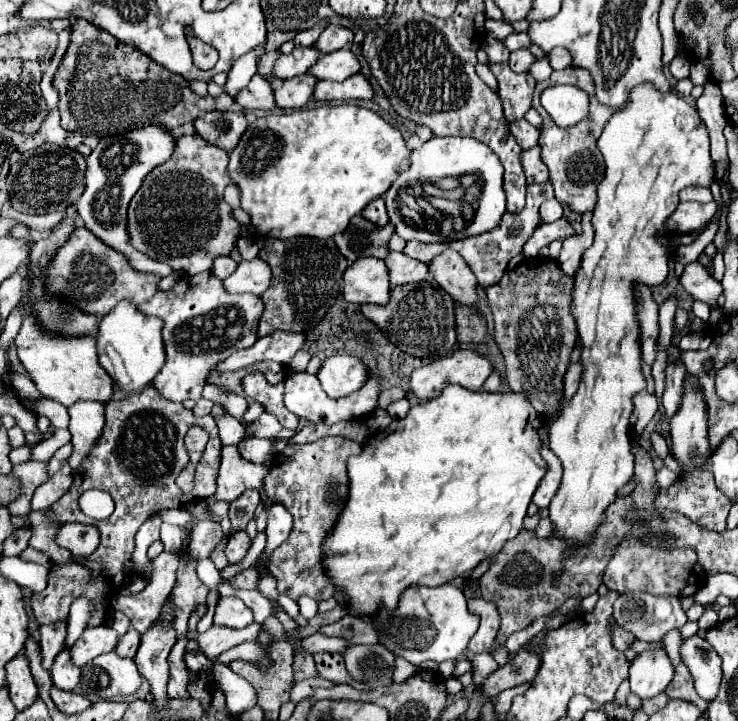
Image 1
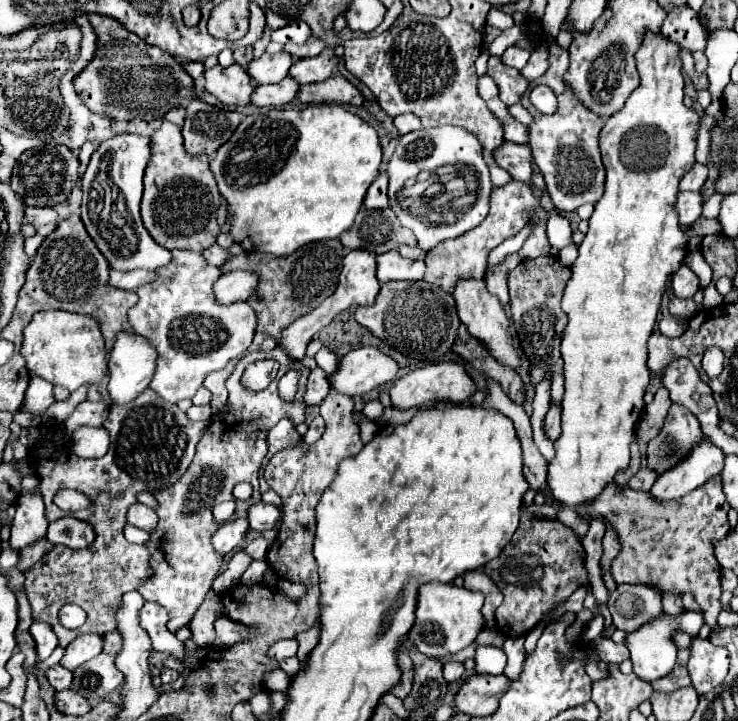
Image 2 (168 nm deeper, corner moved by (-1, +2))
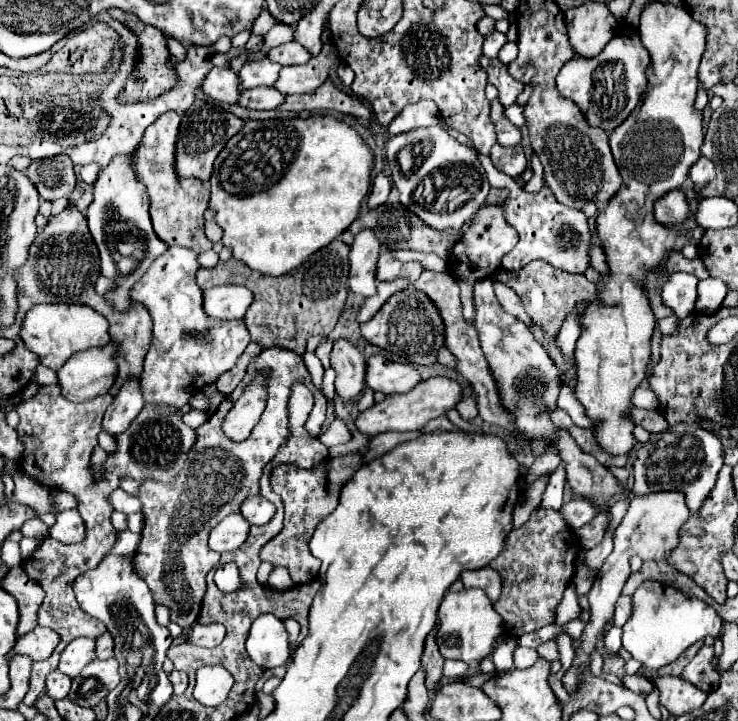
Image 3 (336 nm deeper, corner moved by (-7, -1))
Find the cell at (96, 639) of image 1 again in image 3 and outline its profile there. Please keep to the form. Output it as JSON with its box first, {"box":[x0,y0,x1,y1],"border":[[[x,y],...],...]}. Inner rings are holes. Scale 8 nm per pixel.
{"box":[59,637,95,677],"border":[[[79,637],[75,639],[63,653],[61,653],[61,661],[59,661],[59,671],[75,677],[79,675],[79,671],[91,663],[91,659],[95,659],[95,639],[87,639],[87,637]]]}

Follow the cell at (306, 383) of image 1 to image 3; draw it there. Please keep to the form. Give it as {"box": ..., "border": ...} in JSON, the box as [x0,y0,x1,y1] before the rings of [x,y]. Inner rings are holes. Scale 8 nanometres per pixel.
{"box":[322,367,336,402],"border":[[[330,367],[325,370],[322,381],[323,395],[328,402],[333,402],[335,397],[334,380],[336,374],[335,371]]]}

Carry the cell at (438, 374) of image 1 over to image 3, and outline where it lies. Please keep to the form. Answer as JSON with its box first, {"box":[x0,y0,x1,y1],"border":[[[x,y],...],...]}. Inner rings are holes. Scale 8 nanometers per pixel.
{"box":[355,377,463,435],"border":[[[429,377],[419,381],[409,393],[403,395],[387,395],[383,403],[373,405],[365,413],[359,413],[355,425],[359,431],[367,435],[377,435],[383,431],[417,431],[427,421],[447,413],[449,409],[455,409],[457,403],[463,399],[463,387],[449,377]]]}

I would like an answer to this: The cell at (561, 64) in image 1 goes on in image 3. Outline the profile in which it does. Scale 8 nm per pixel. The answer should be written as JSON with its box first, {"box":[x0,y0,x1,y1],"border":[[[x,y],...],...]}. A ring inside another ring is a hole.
{"box":[563,3,617,57],"border":[[[583,3],[567,9],[563,15],[571,45],[581,57],[599,55],[617,29],[615,17],[607,9],[607,3]]]}

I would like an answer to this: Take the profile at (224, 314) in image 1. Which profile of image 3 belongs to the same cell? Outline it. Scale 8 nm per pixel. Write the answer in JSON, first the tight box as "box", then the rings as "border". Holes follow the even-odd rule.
{"box":[131,247,251,409],"border":[[[169,247],[131,289],[131,299],[143,303],[153,319],[153,339],[141,373],[145,403],[165,403],[181,409],[189,403],[191,395],[231,371],[251,341],[243,319],[207,319],[203,311],[203,291],[195,283],[195,275],[201,269],[197,257],[199,255],[187,247]]]}

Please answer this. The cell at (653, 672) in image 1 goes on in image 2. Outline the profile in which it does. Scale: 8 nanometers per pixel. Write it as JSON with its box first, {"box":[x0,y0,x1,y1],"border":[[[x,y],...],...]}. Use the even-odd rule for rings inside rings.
{"box":[625,610,705,680],"border":[[[685,610],[683,614],[679,616],[667,616],[667,614],[661,614],[659,618],[643,624],[641,628],[633,630],[633,632],[627,632],[625,636],[625,646],[629,648],[631,652],[631,662],[633,662],[633,672],[637,676],[643,676],[643,680],[657,680],[661,676],[667,676],[673,666],[675,666],[675,660],[677,660],[677,646],[673,642],[673,636],[677,632],[687,632],[687,634],[699,634],[701,626],[705,624],[703,620],[703,614],[701,612],[691,612],[691,610]]]}

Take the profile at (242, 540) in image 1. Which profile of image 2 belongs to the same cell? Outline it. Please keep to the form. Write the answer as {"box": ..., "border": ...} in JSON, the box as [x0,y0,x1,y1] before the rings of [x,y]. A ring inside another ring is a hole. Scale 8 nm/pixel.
{"box":[211,518,249,556],"border":[[[237,518],[237,520],[223,522],[223,524],[219,526],[219,530],[217,530],[217,532],[213,534],[213,538],[211,538],[213,548],[215,548],[219,554],[227,556],[227,554],[233,552],[233,550],[237,548],[237,544],[243,540],[247,528],[249,528],[249,524],[247,524],[245,518]]]}

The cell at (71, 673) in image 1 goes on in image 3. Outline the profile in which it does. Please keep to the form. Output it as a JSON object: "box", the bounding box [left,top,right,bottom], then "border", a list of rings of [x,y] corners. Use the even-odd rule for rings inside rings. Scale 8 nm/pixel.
{"box":[45,671,71,701],"border":[[[53,671],[53,673],[47,675],[45,689],[47,689],[47,695],[53,697],[55,701],[63,699],[63,697],[67,697],[67,693],[71,689],[71,677],[63,675],[61,671]]]}

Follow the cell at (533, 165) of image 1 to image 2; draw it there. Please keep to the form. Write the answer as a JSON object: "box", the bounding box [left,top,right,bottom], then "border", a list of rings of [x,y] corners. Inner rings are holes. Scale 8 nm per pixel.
{"box":[493,142,533,182],"border":[[[503,142],[493,152],[493,158],[515,180],[529,182],[531,172],[533,172],[533,158],[531,158],[531,148],[527,144],[521,146],[521,144],[513,144],[513,142]]]}

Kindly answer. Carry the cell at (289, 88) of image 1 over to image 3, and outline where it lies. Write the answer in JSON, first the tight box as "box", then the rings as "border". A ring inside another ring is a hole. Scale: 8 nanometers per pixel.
{"box":[239,87,285,109],"border":[[[255,87],[251,91],[243,91],[239,105],[247,109],[277,109],[283,105],[285,95],[275,91],[275,87]]]}

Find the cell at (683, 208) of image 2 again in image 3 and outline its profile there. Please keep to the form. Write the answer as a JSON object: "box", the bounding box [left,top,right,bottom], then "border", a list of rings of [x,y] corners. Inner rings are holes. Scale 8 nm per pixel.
{"box":[655,189,691,225],"border":[[[683,189],[669,191],[667,195],[663,195],[655,203],[655,219],[659,223],[683,225],[689,217],[691,217],[691,209],[689,209],[689,203],[687,203]]]}

